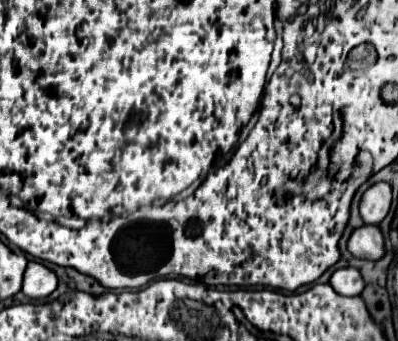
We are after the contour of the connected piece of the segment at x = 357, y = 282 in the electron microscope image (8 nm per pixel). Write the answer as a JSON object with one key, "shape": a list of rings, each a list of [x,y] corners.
{"shape":[[[345,267],[345,269],[337,269],[331,277],[331,287],[341,293],[341,295],[349,295],[349,297],[355,297],[355,295],[361,295],[363,287],[365,287],[365,281],[359,273],[359,269],[355,267]]]}

